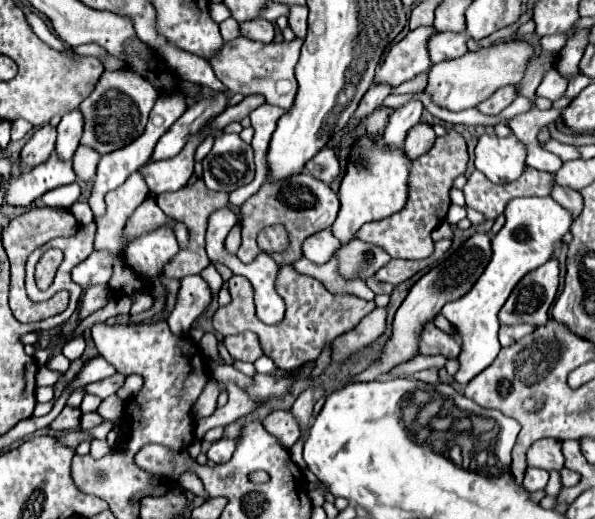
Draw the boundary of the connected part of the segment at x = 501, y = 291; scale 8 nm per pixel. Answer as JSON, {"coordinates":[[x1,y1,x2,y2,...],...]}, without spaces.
{"coordinates":[[550,196,544,198,514,198,506,210,506,224,504,228,492,238,492,260,488,262,482,276,476,280,470,292,466,292,462,298,446,302,442,308,442,314,458,328,460,332,460,344,462,352,458,356,460,370,456,372,454,380,462,386,466,386,476,374,480,374,484,368,488,368,490,362,500,352,498,342,498,310,506,302,512,288,518,284,518,280,550,260,564,234,570,232,570,226,574,224,574,214,566,208,562,208,558,202,554,202]]}

